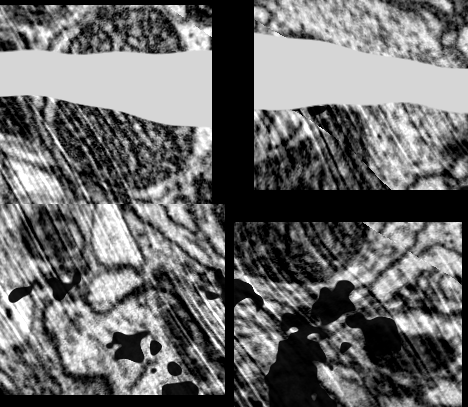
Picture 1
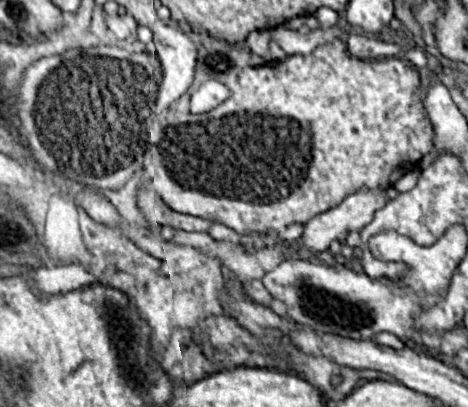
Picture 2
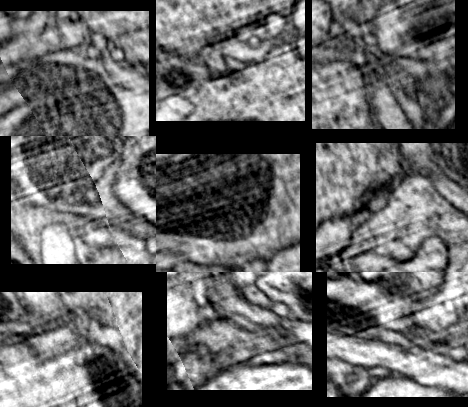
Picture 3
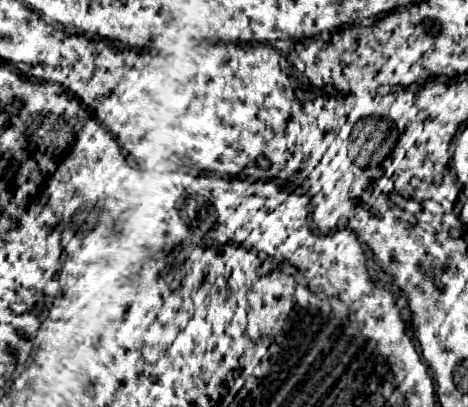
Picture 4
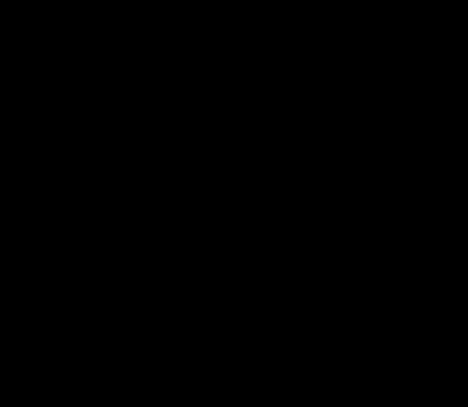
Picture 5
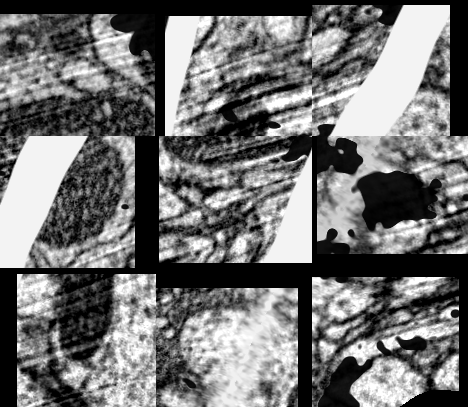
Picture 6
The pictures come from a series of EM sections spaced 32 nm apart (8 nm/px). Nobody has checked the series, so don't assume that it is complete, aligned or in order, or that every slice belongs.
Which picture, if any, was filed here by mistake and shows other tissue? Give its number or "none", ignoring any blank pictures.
4

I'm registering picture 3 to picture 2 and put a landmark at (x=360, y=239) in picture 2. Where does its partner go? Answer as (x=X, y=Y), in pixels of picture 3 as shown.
(x=341, y=262)

